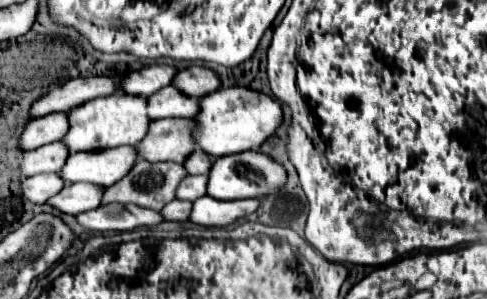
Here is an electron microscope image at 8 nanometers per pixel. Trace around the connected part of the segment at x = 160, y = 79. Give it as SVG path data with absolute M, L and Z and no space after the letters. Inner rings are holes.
M155 64L155 66L145 66L141 70L129 72L123 80L123 92L135 94L135 96L145 96L149 98L153 92L157 92L163 86L169 86L173 82L173 76L177 74L177 66L169 64Z

